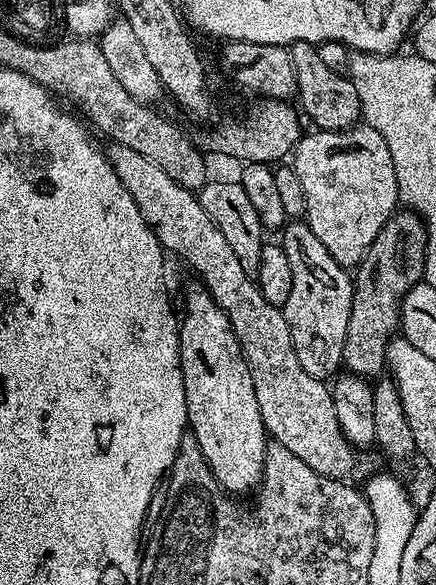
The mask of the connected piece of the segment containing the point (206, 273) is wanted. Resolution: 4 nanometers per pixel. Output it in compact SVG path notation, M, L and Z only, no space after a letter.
M109 142L107 146L106 154L114 173L118 175L118 181L122 181L126 193L134 197L142 217L156 232L161 247L165 252L172 254L173 251L178 258L185 259L192 266L193 273L201 279L197 280L204 289L212 294L217 305L228 314L230 325L238 337L238 345L244 351L248 372L254 381L254 393L258 397L258 409L262 413L265 432L275 442L286 445L286 449L290 449L294 457L310 465L310 469L314 469L319 475L339 480L348 477L344 475L352 471L354 448L346 436L340 432L329 384L325 380L310 377L310 373L304 371L302 361L298 361L298 353L294 353L294 345L290 337L290 325L286 321L283 310L270 305L270 301L262 297L255 278L248 275L246 269L242 269L238 256L230 250L226 237L222 237L218 225L214 225L214 221L206 217L206 209L202 209L199 198L193 192L187 191L185 187L166 177L162 169L158 169L158 165L149 157L144 157L141 153L136 153L122 144Z

